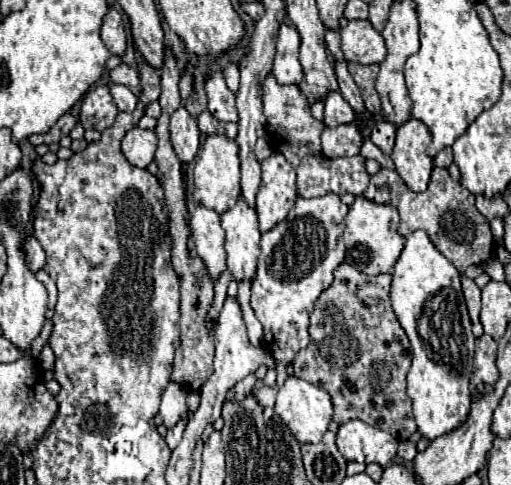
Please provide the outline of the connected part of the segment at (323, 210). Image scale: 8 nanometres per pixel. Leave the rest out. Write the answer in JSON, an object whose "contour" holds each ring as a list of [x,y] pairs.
{"contour":[[[335,193],[313,199],[299,195],[285,221],[261,235],[261,257],[251,287],[251,307],[265,329],[263,341],[275,359],[277,385],[287,379],[287,367],[293,365],[295,353],[311,341],[307,323],[315,307],[315,299],[319,299],[323,287],[331,285],[335,267],[343,263],[343,229],[347,211],[349,207]]]}

